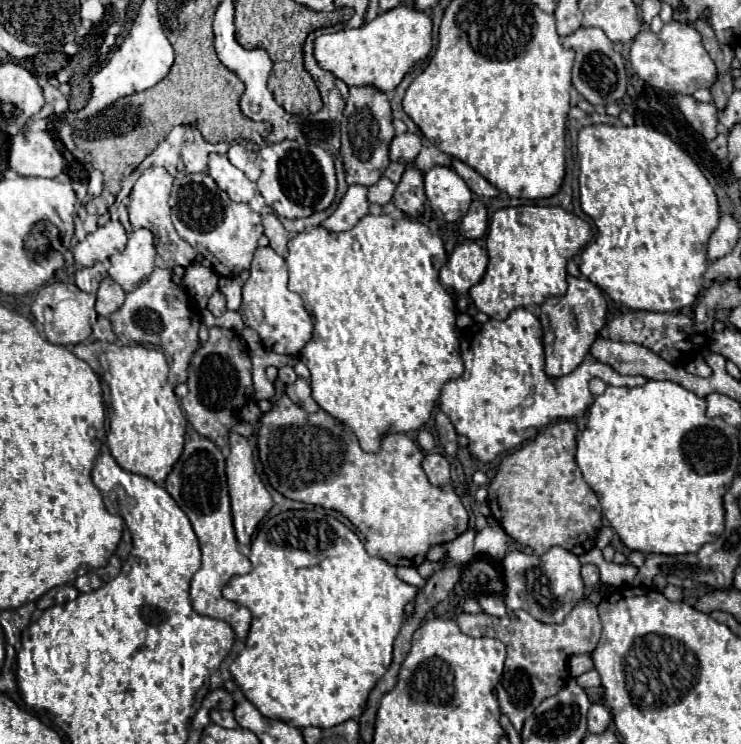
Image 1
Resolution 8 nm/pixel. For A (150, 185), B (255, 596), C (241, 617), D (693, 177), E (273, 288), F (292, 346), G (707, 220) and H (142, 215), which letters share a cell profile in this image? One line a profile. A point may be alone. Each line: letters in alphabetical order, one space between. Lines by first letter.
A H
B
C
D G
E F

